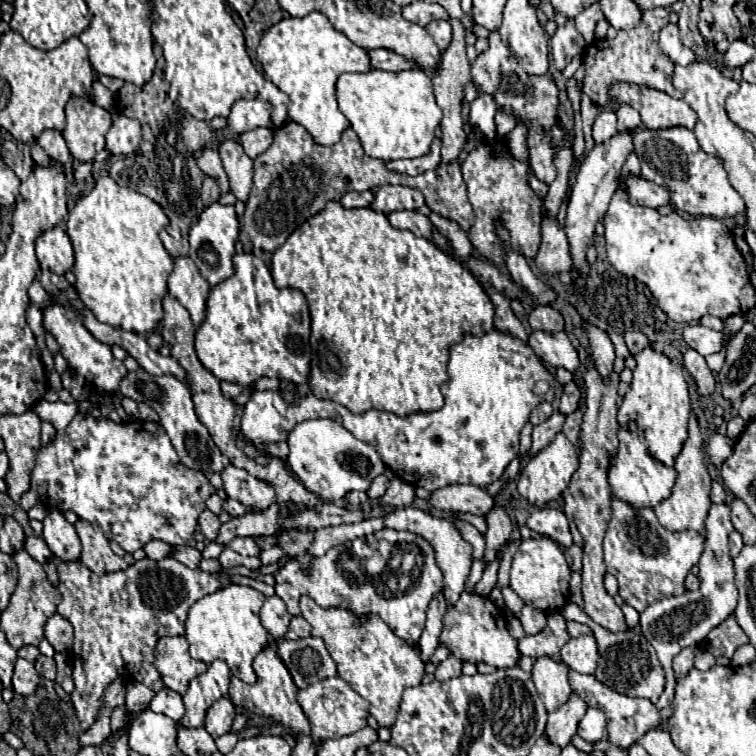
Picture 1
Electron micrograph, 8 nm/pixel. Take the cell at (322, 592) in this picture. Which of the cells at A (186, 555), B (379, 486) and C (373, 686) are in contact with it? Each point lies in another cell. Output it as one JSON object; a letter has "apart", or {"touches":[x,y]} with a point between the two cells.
{"A":"apart","B":"apart","C":{"touches":[355,617]}}

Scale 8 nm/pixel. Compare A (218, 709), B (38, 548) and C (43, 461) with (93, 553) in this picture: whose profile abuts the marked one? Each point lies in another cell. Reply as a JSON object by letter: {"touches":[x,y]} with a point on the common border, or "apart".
{"A":"apart","B":"apart","C":{"touches":[96,525]}}

